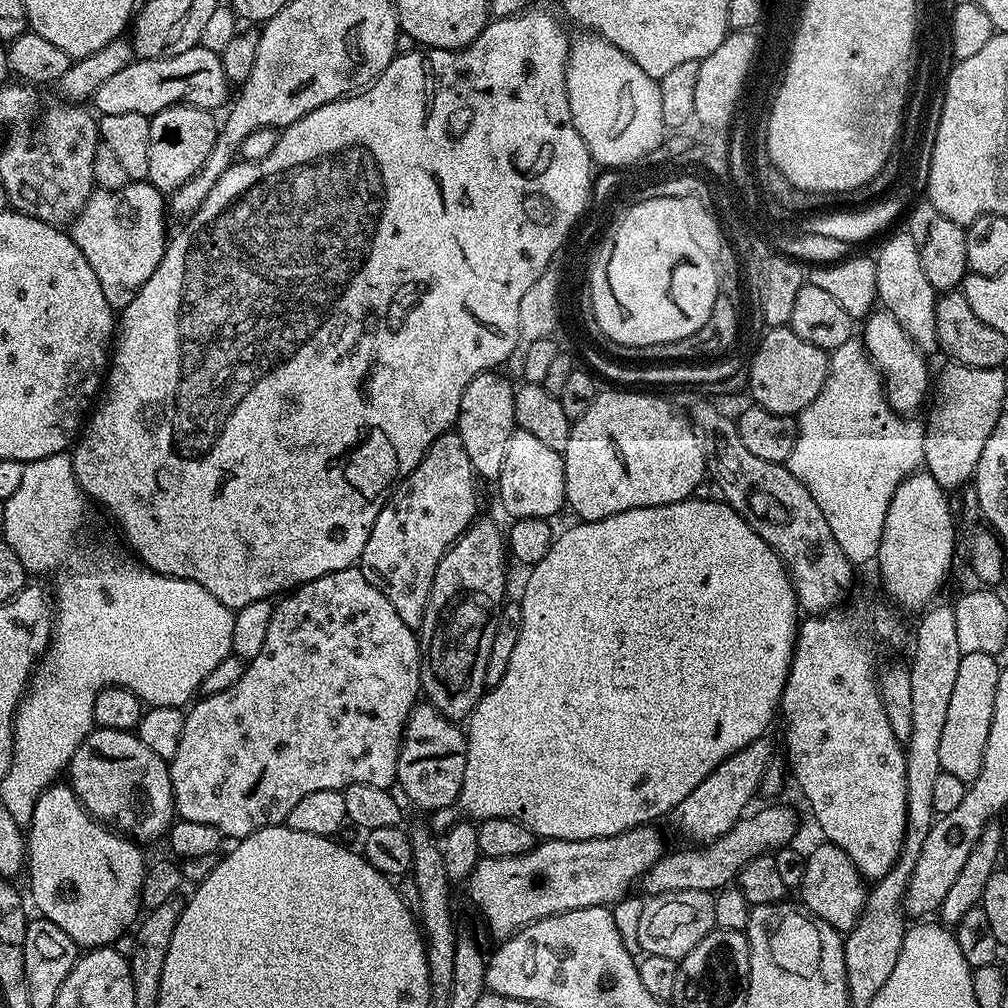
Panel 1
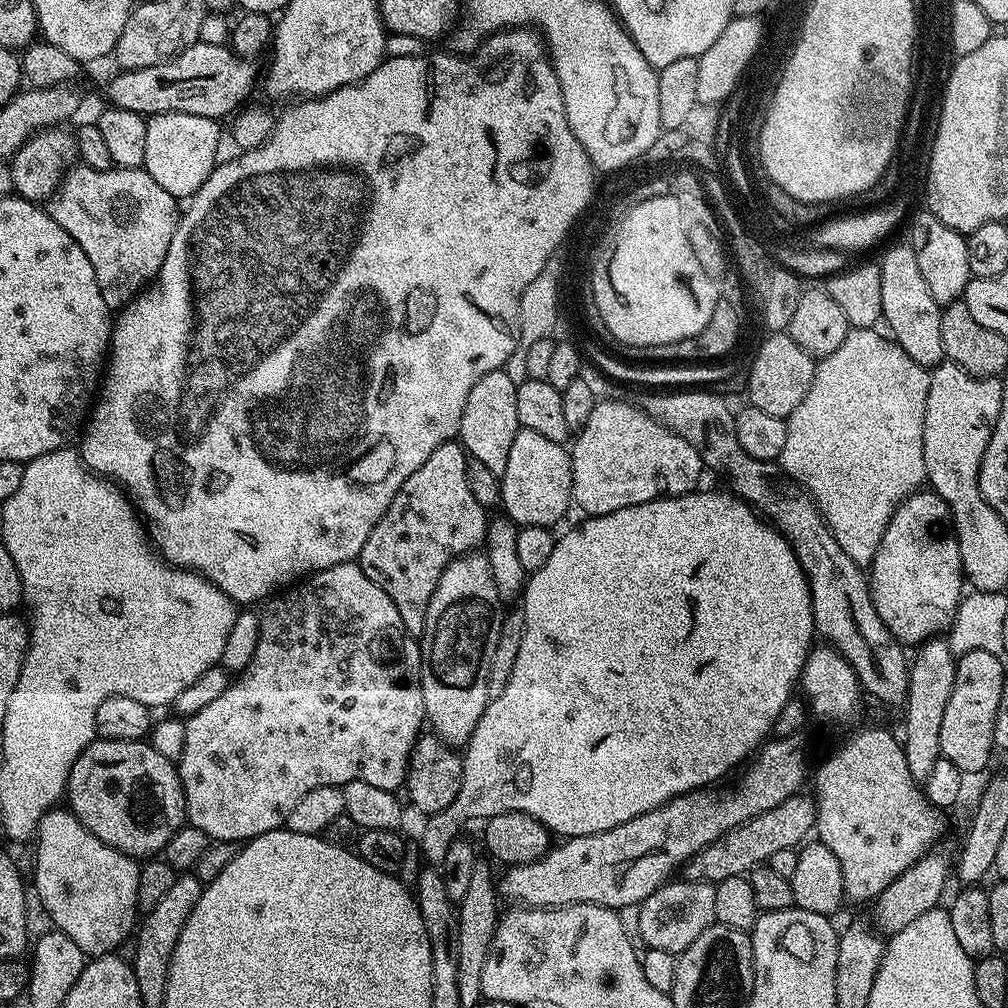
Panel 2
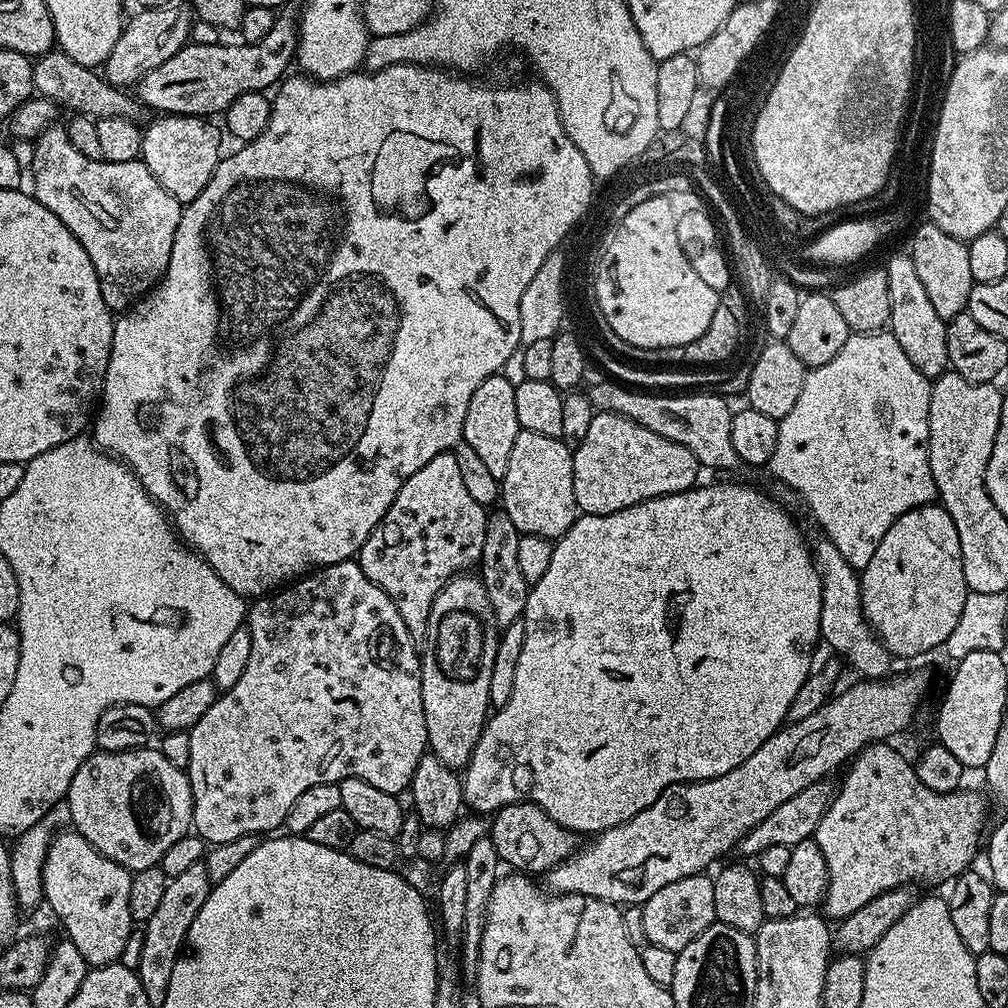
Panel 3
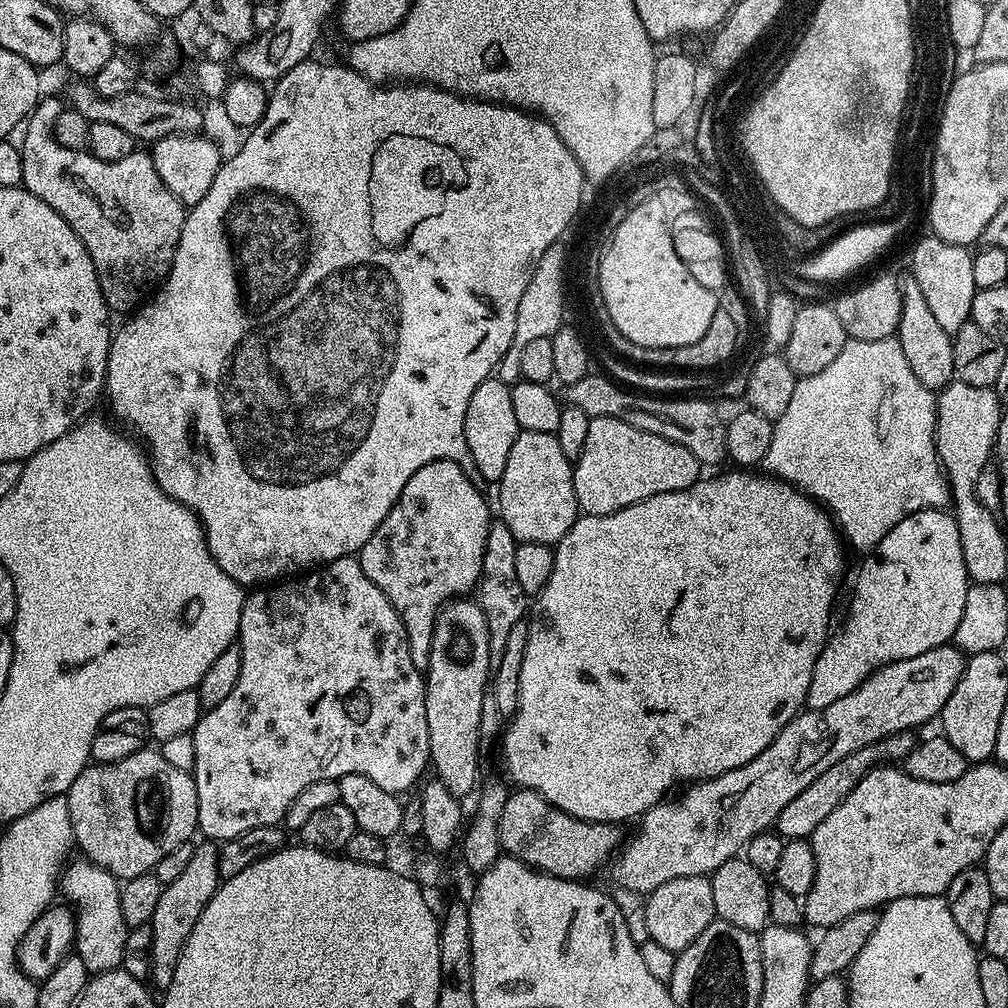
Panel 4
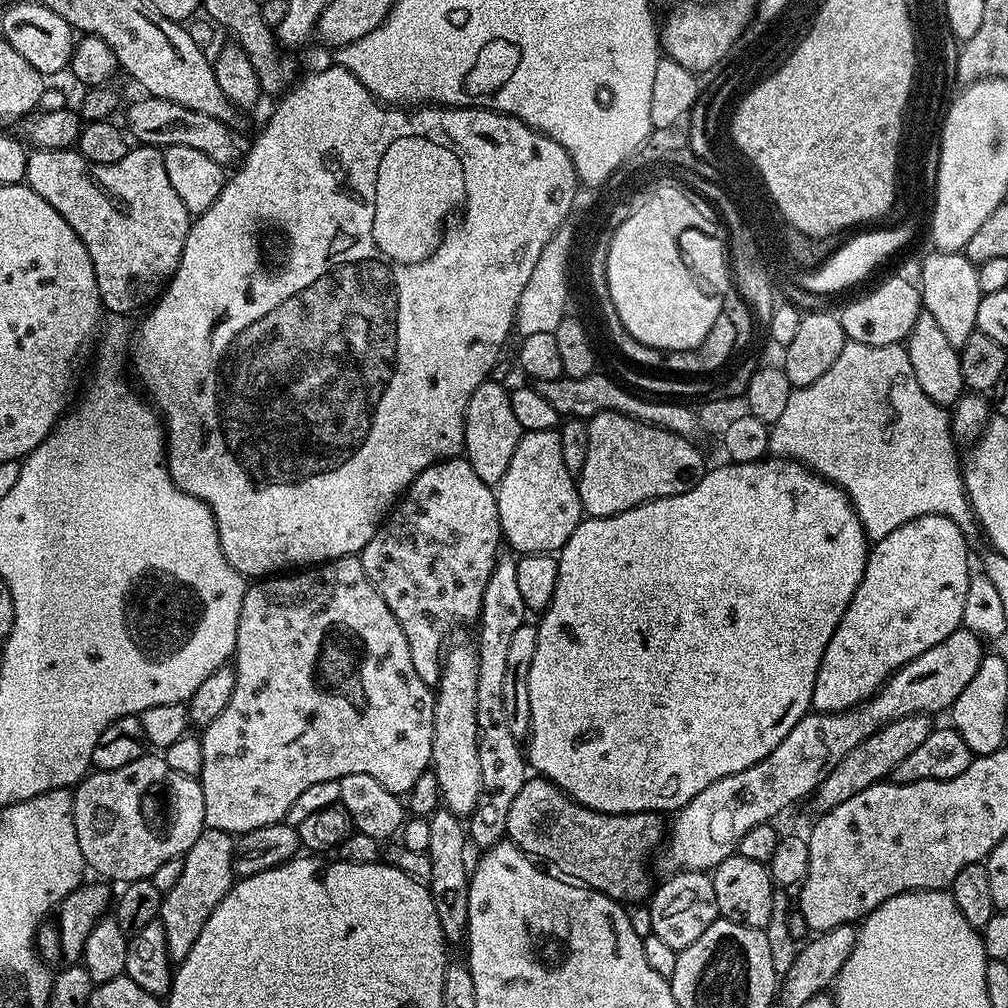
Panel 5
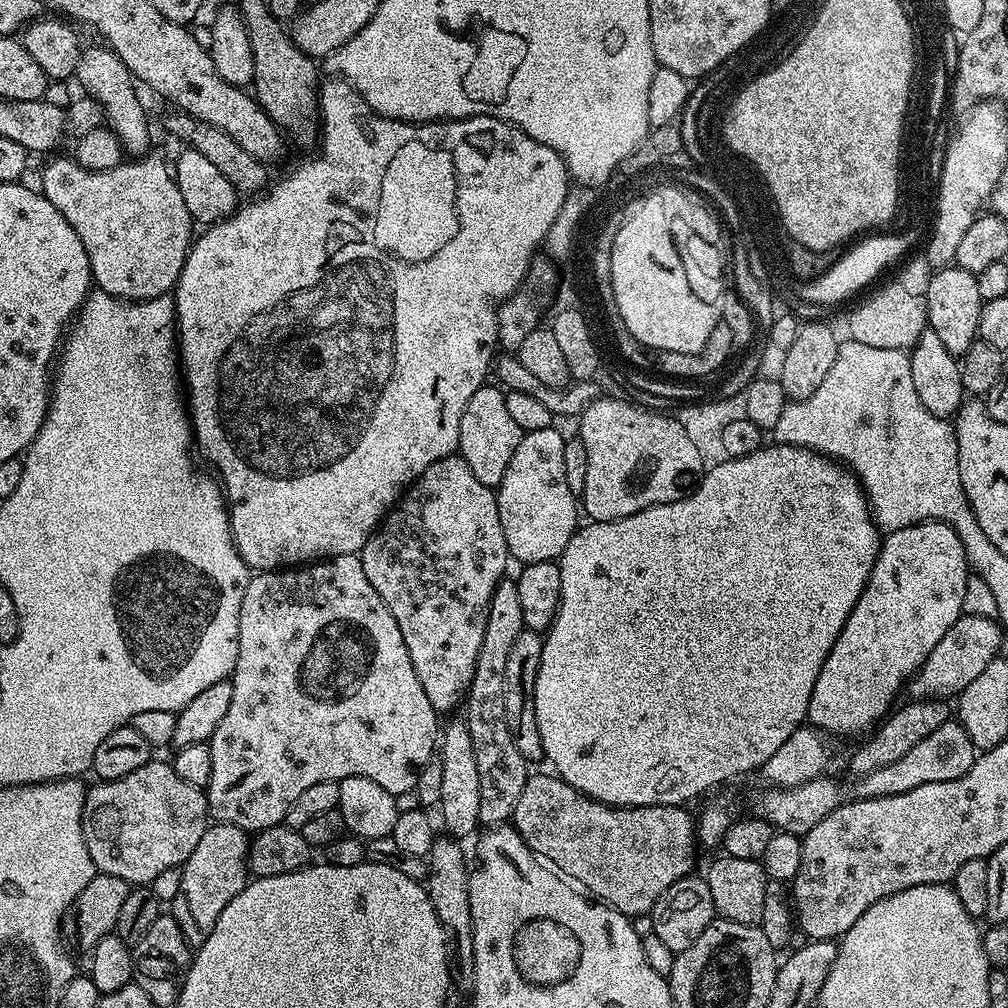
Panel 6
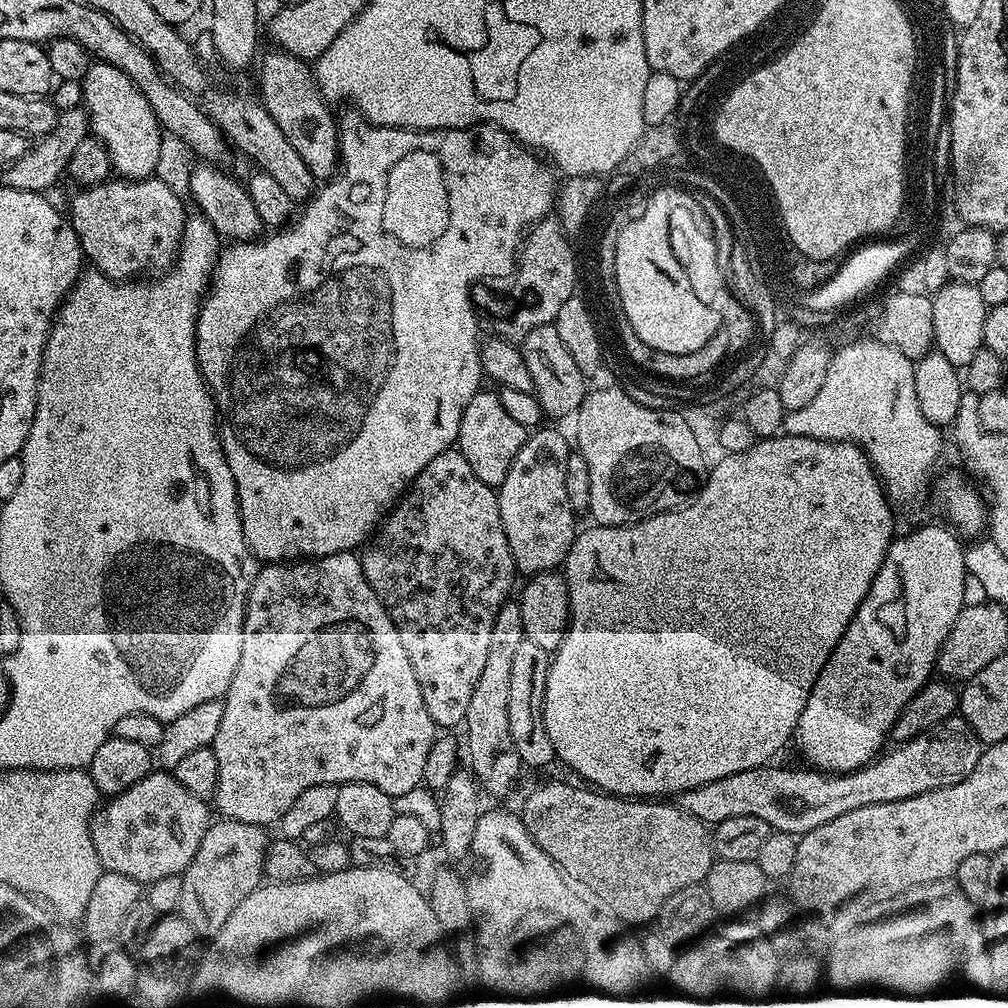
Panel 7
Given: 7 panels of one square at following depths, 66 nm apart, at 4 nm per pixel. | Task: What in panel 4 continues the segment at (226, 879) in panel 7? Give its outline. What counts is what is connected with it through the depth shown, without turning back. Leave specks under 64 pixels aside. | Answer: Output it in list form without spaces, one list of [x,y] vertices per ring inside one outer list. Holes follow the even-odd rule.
[[[200,842],[196,844],[194,858],[190,858],[186,870],[182,870],[182,875],[174,878],[174,882],[164,885],[164,893],[162,898],[158,898],[158,906],[154,910],[154,918],[150,925],[150,984],[153,989],[166,990],[170,986],[172,971],[176,969],[178,958],[186,946],[186,938],[190,938],[202,910],[210,902],[210,898],[214,898],[221,883],[217,845],[212,842]]]

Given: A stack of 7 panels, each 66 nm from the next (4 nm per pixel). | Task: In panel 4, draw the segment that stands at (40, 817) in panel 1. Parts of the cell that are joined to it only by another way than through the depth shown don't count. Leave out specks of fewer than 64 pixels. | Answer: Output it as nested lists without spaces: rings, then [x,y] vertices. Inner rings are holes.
[[[83,858],[75,860],[62,872],[62,896],[64,892],[63,899],[74,909],[76,918],[74,952],[82,958],[90,974],[109,972],[123,965],[130,931],[122,918],[121,881],[111,876],[102,866],[91,864]]]

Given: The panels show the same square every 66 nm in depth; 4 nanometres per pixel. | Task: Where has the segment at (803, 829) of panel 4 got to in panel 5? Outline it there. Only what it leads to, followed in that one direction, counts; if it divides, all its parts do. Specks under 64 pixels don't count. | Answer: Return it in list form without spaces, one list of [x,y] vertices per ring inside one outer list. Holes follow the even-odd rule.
[[[924,714],[898,718],[889,724],[880,725],[879,730],[870,734],[870,738],[858,742],[858,746],[854,746],[854,750],[850,750],[850,754],[846,754],[846,758],[842,758],[842,762],[838,762],[830,774],[826,774],[824,781],[812,793],[810,803],[816,814],[834,810],[834,806],[842,806],[846,798],[854,798],[854,794],[891,777],[893,770],[902,766],[905,758],[910,758],[910,754],[914,754],[914,750],[918,750],[918,746],[930,738],[934,724],[928,720],[931,719]]]

